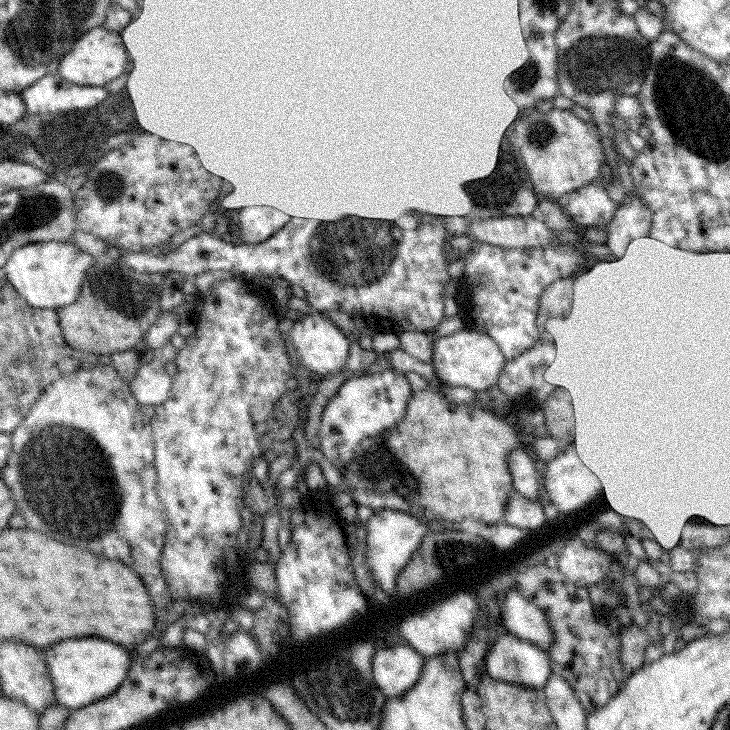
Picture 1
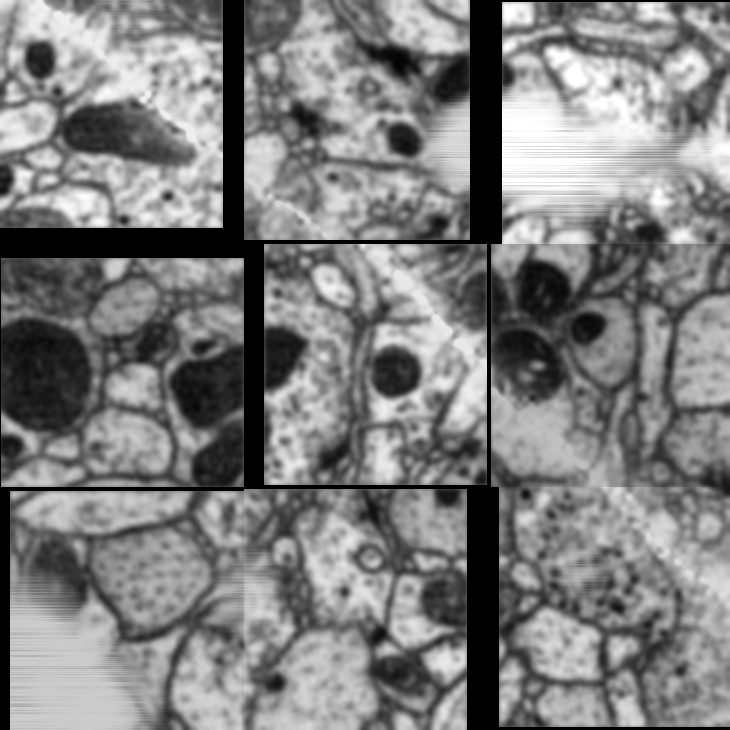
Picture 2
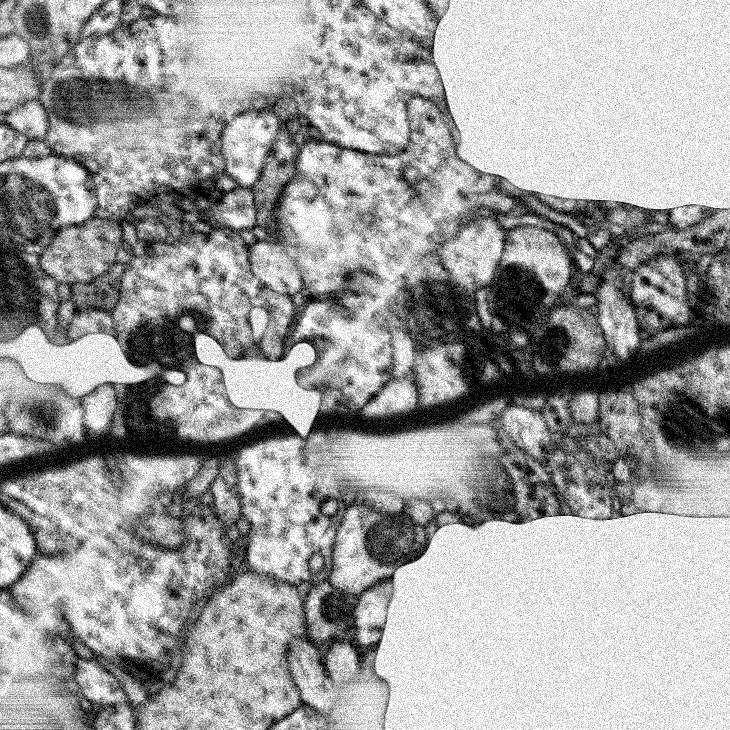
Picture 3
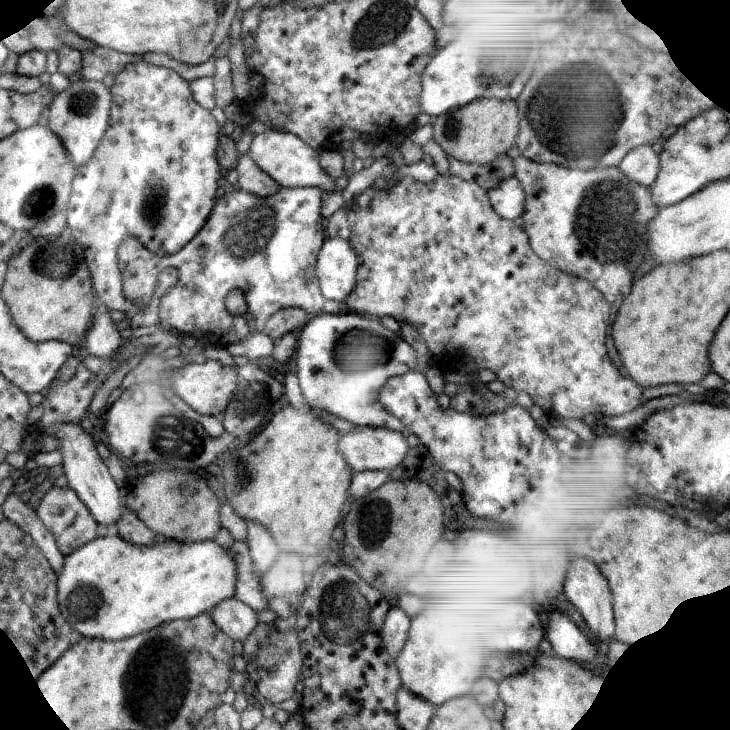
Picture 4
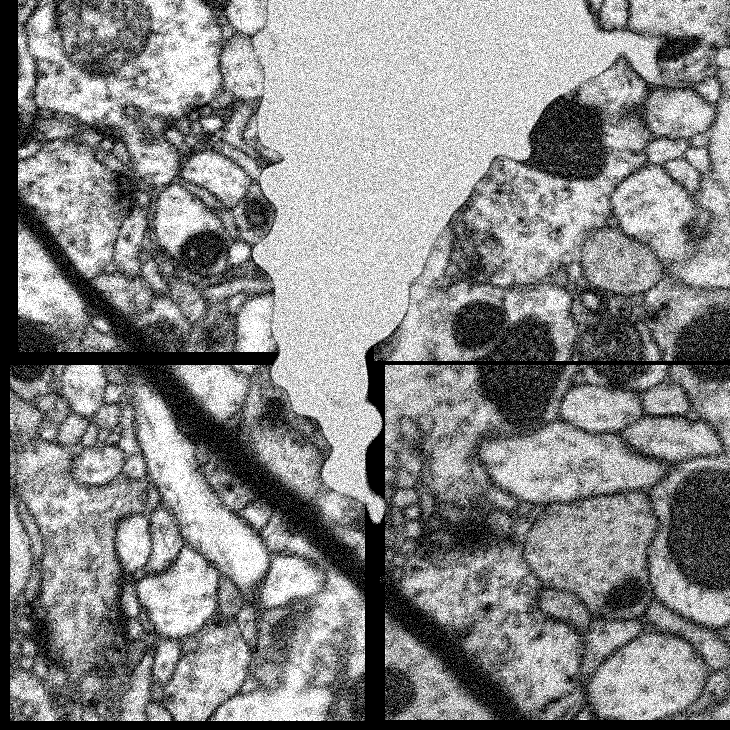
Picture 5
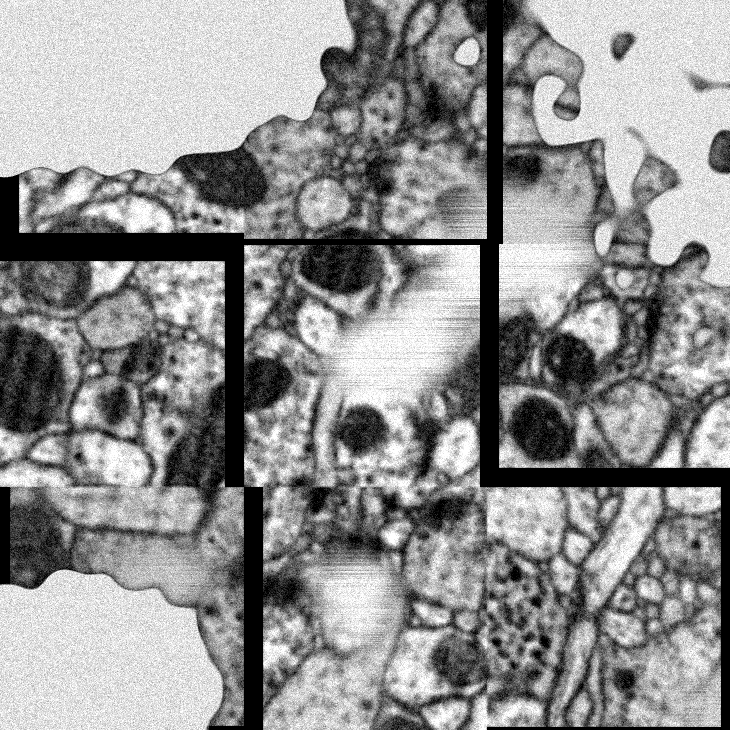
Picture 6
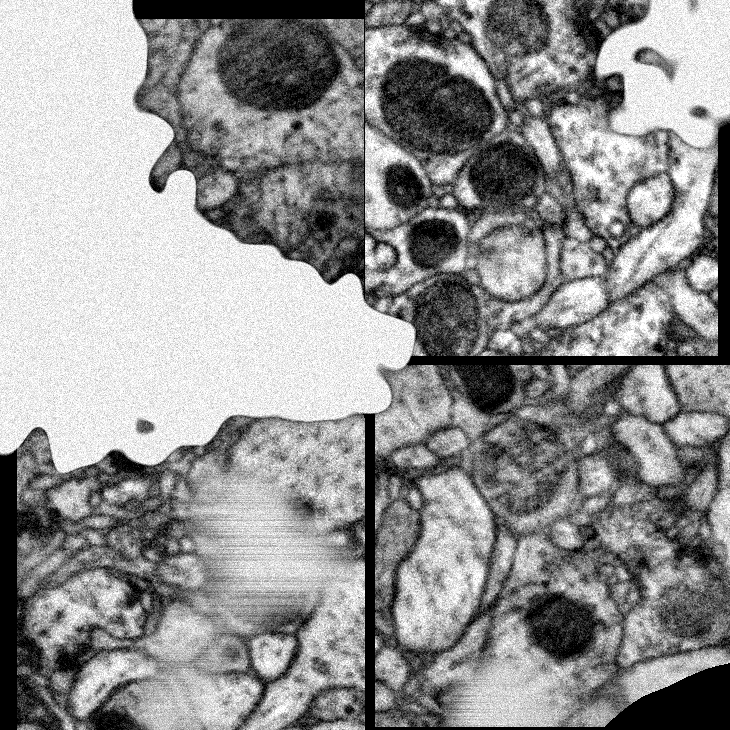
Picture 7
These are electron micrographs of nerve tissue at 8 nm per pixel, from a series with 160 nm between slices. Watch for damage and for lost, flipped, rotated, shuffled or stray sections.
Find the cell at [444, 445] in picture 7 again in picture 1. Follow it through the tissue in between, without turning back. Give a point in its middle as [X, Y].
[521, 512]

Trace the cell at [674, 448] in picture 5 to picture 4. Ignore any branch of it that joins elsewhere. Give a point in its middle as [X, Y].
[706, 150]

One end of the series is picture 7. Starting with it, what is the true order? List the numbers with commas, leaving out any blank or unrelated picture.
7, 1, 4, 3, 2, 6, 5

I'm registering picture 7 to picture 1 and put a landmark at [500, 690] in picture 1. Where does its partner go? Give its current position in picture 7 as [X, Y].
[678, 372]

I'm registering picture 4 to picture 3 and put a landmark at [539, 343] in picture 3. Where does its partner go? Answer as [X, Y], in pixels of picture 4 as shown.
[186, 485]

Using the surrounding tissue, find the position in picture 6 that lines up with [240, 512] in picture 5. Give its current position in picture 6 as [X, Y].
[497, 662]

